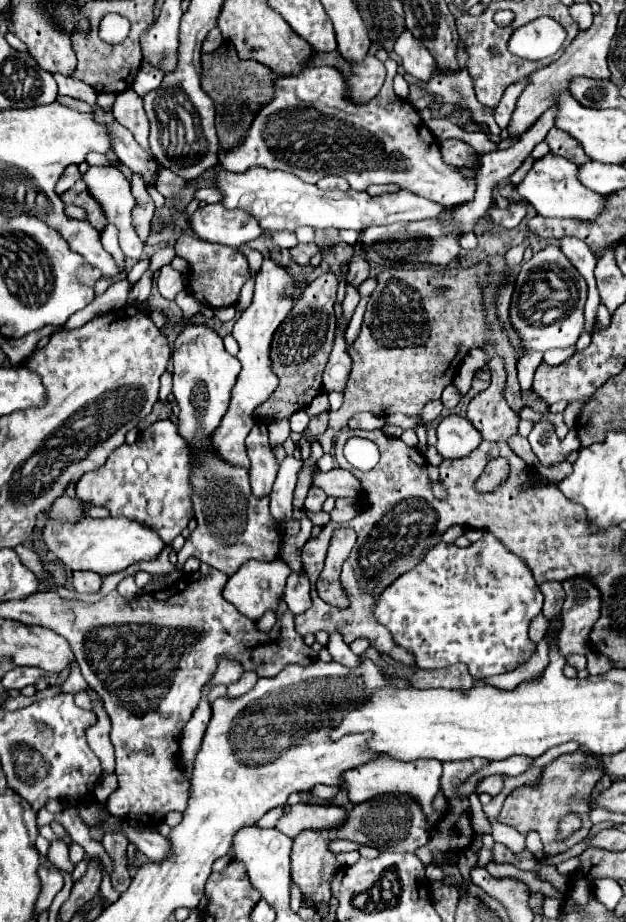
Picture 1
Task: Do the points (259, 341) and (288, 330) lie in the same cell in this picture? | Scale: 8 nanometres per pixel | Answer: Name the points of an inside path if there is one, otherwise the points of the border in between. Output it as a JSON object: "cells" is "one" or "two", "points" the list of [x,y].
{"cells":"two","points":[[271,395],[279,384],[279,378],[271,369],[271,341],[279,325],[286,320],[289,311],[299,301],[300,293]]}

